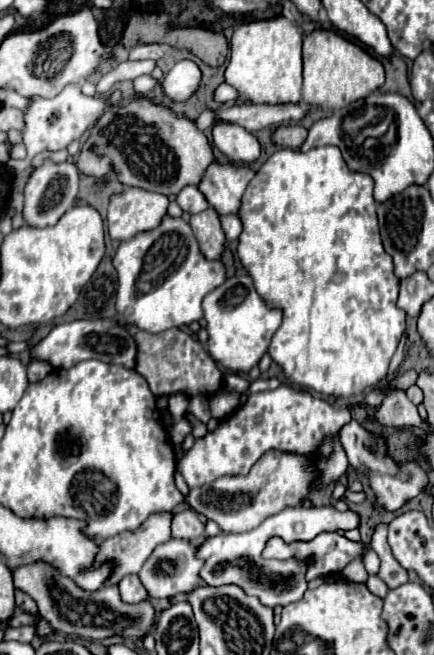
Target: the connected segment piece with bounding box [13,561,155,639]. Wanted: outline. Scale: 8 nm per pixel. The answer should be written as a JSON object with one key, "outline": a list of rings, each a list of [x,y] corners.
{"outline":[[[33,561],[27,565],[19,565],[13,571],[15,589],[31,595],[39,607],[39,613],[51,623],[51,627],[65,635],[79,635],[87,639],[105,639],[111,635],[121,637],[145,637],[147,631],[153,629],[155,611],[143,601],[137,605],[127,605],[119,597],[119,589],[113,585],[103,585],[97,589],[97,597],[89,591],[83,591],[75,581],[63,575],[57,567],[45,561]]]}

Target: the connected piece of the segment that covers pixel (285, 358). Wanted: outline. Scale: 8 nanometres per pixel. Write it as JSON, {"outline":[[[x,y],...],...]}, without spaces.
{"outline":[[[313,147],[307,153],[299,149],[279,149],[273,153],[261,169],[255,173],[253,181],[249,183],[245,195],[243,195],[243,205],[239,209],[239,217],[243,223],[243,233],[239,237],[239,247],[237,255],[249,275],[255,281],[257,293],[271,305],[271,307],[281,307],[283,309],[283,323],[275,331],[271,345],[269,345],[269,355],[273,361],[277,361],[287,379],[293,381],[299,387],[333,395],[333,397],[349,397],[357,395],[367,387],[377,385],[389,369],[389,361],[397,349],[397,343],[401,339],[401,333],[405,331],[405,311],[397,307],[397,295],[399,295],[399,279],[393,275],[393,259],[385,253],[379,237],[379,227],[377,227],[377,215],[375,215],[377,203],[373,201],[373,177],[369,173],[359,173],[359,171],[349,171],[341,149],[337,147]]]}

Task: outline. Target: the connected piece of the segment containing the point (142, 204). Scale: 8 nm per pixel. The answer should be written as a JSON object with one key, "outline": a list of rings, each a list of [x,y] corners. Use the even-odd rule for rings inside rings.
{"outline":[[[125,187],[121,193],[111,195],[107,209],[111,239],[125,241],[139,231],[155,229],[167,213],[167,205],[165,195],[139,187]]]}

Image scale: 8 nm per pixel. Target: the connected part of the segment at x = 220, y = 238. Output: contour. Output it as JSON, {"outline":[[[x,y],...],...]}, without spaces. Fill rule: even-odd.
{"outline":[[[209,207],[201,213],[191,215],[189,223],[193,225],[193,231],[197,233],[197,239],[199,239],[199,245],[201,245],[201,251],[205,253],[205,257],[209,257],[209,259],[221,257],[223,245],[225,245],[225,235],[221,229],[219,213],[213,207]]]}

